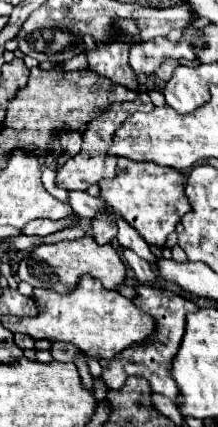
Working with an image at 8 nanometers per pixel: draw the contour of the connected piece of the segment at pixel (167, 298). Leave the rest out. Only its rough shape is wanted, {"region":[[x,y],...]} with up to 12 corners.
{"region":[[139,285],[133,303],[155,317],[153,339],[101,361],[109,389],[143,375],[177,397],[171,359],[185,333],[185,299]]}

